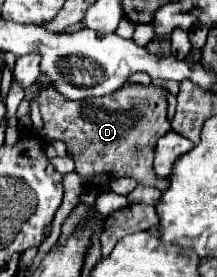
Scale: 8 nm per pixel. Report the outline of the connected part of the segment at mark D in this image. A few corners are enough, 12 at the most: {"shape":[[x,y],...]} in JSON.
{"shape":[[125,84],[107,98],[37,96],[41,134],[67,144],[83,178],[153,176],[171,128],[167,90]]}

